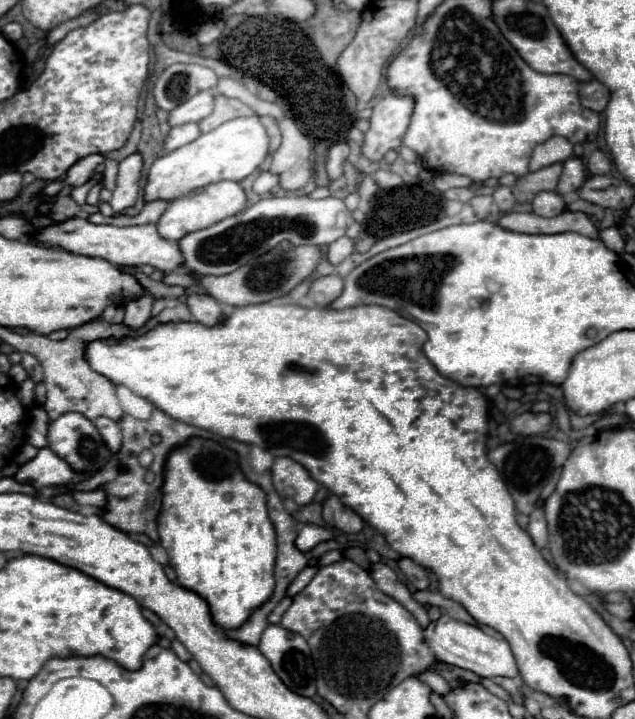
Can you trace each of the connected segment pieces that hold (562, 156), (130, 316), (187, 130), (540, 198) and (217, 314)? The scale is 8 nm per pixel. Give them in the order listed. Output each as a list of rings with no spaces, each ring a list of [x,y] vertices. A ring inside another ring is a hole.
[[[552,137],[534,149],[530,159],[530,171],[554,165],[554,163],[562,163],[570,155],[572,155],[572,143],[564,137]]]
[[[144,293],[144,295],[140,295],[138,299],[130,299],[130,301],[126,303],[124,323],[130,325],[132,329],[142,327],[142,325],[148,321],[148,317],[150,317],[152,303],[154,303],[154,297],[152,297],[150,293]]]
[[[184,123],[184,125],[178,125],[178,127],[172,127],[170,135],[166,137],[166,143],[164,143],[164,149],[166,151],[174,151],[186,143],[192,143],[194,139],[200,137],[200,129],[198,129],[198,123]]]
[[[556,191],[552,193],[538,193],[532,201],[532,209],[536,215],[542,215],[542,217],[556,217],[560,215],[564,209],[566,209],[566,203],[564,203],[564,197]]]
[[[188,295],[186,297],[186,305],[192,313],[192,317],[196,321],[204,321],[204,325],[216,325],[216,321],[220,321],[220,317],[224,317],[224,309],[222,305],[212,299],[210,295]]]

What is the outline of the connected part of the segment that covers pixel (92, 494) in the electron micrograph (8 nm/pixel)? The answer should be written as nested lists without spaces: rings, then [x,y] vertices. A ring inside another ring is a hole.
[[[76,491],[72,493],[72,497],[80,503],[80,505],[94,505],[94,507],[106,507],[108,499],[106,499],[106,493],[104,491]]]

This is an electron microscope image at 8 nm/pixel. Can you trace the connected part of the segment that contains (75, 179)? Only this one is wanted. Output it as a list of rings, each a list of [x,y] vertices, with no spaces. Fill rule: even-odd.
[[[88,155],[88,157],[82,157],[76,165],[72,165],[72,169],[68,169],[64,183],[70,185],[70,187],[80,187],[80,185],[84,185],[84,183],[92,177],[96,165],[100,165],[100,163],[110,165],[110,161],[104,159],[102,155]]]

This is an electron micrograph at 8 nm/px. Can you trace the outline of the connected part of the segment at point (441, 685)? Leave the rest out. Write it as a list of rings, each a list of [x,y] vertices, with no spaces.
[[[428,671],[428,673],[422,673],[422,675],[418,675],[420,677],[420,681],[424,681],[426,685],[430,685],[432,687],[432,691],[434,693],[438,693],[440,697],[444,697],[446,693],[450,693],[452,691],[452,687],[446,683],[446,679],[444,677],[440,677],[438,673],[434,673],[434,671]]]

